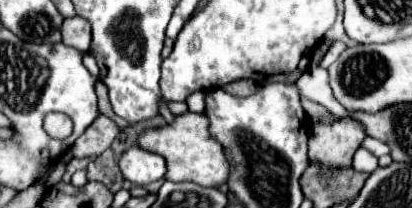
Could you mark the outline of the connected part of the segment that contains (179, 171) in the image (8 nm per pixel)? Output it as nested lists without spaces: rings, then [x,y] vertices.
[[[186,112],[182,116],[176,116],[174,124],[166,124],[164,128],[146,130],[138,142],[140,142],[140,148],[166,158],[166,164],[168,164],[166,180],[194,182],[206,188],[218,188],[220,184],[228,182],[230,164],[226,160],[222,144],[210,134],[208,118],[204,114]]]

